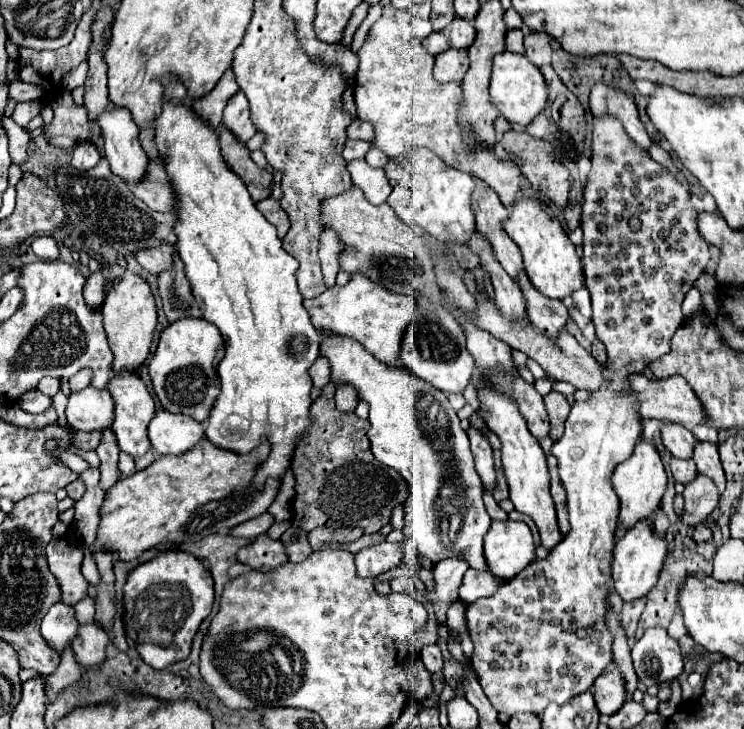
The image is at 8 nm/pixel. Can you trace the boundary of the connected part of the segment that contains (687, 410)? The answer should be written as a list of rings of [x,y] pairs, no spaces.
[[[629,375],[629,389],[633,391],[637,403],[641,401],[639,403],[639,415],[643,419],[669,419],[671,423],[679,423],[679,425],[703,423],[703,407],[699,407],[695,393],[691,393],[691,387],[683,377],[651,381],[645,375]]]

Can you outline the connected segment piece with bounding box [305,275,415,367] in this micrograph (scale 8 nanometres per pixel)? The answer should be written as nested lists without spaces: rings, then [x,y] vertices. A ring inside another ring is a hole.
[[[353,275],[345,287],[333,287],[323,291],[315,299],[305,299],[305,309],[311,315],[313,327],[325,335],[351,337],[359,341],[375,359],[389,367],[399,367],[399,355],[403,345],[403,335],[413,319],[415,299],[409,295],[391,293],[377,283],[371,283],[363,275]]]

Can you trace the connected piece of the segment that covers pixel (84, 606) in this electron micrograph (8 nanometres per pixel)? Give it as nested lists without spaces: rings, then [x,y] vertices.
[[[87,595],[85,599],[81,599],[81,601],[75,605],[75,615],[77,615],[77,619],[79,619],[81,625],[93,621],[93,617],[95,617],[95,605],[93,605],[93,603],[95,603],[93,597]]]

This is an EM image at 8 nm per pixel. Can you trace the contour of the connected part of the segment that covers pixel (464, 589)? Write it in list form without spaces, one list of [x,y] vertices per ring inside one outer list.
[[[467,569],[467,575],[463,577],[463,585],[459,587],[459,599],[467,605],[481,597],[491,597],[499,589],[501,579],[491,575],[489,571],[477,571],[477,569]]]

